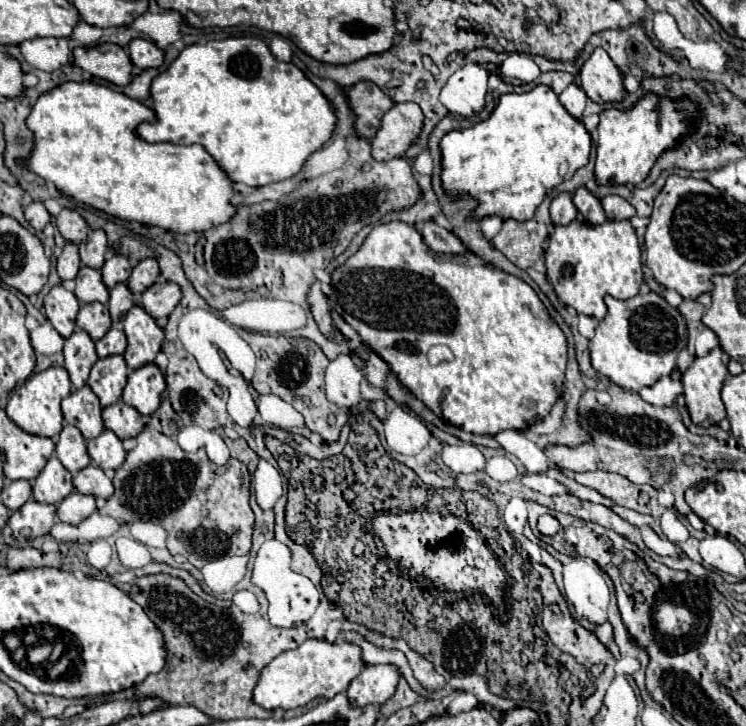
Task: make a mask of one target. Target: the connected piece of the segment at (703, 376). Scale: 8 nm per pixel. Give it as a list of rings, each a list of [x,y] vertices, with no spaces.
[[[715,348],[703,358],[695,358],[693,364],[685,370],[683,394],[687,402],[687,410],[691,420],[697,426],[711,426],[719,424],[725,418],[725,406],[721,402],[721,386],[723,380],[729,376],[729,370],[723,362],[723,350]]]

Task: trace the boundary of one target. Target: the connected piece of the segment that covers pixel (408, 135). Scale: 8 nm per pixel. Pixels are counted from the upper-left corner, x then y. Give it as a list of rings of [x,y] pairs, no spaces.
[[[413,102],[395,104],[381,120],[381,128],[371,140],[375,160],[393,160],[405,156],[423,128],[421,108]]]

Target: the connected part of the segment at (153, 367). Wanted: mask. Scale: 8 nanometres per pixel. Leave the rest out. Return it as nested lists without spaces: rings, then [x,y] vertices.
[[[145,364],[137,370],[131,370],[127,386],[123,390],[123,400],[137,408],[143,416],[151,416],[161,402],[165,390],[165,374],[157,364]]]

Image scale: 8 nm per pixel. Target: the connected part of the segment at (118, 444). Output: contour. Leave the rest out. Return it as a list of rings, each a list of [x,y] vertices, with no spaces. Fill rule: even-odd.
[[[103,430],[101,436],[89,440],[87,450],[93,464],[103,470],[117,470],[125,462],[125,456],[127,456],[123,448],[123,440],[115,432],[109,432],[109,430]]]

